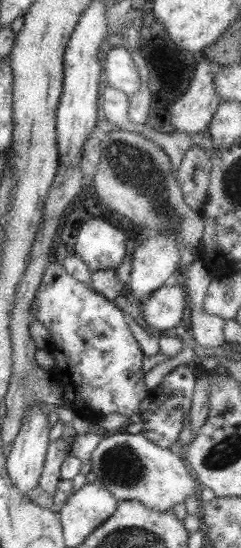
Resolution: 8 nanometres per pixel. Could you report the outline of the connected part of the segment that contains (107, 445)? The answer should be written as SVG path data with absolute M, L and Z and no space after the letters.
M113 431L113 434L103 436L98 445L92 450L89 461L90 472L96 476L96 480L106 487L108 493L116 498L117 502L140 501L148 509L168 511L176 503L183 503L185 497L194 495L196 491L197 481L188 470L182 456L176 456L168 448L164 449L159 445L154 445L140 433L130 434L128 432Z

